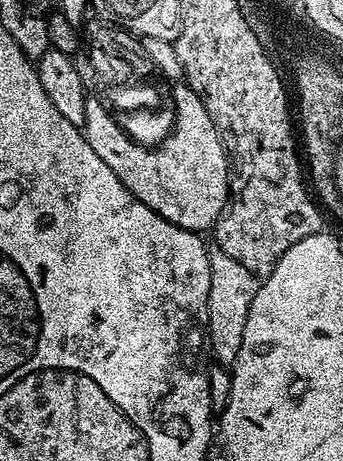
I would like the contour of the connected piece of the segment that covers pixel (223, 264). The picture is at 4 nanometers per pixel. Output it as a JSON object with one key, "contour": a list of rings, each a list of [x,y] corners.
{"contour":[[[219,252],[209,253],[210,260],[210,296],[208,297],[208,316],[206,319],[206,342],[212,345],[212,354],[219,365],[231,367],[238,356],[238,348],[242,348],[242,331],[246,328],[246,316],[250,316],[250,304],[254,304],[254,296],[258,292],[260,282],[250,268],[242,268],[238,260]]]}

